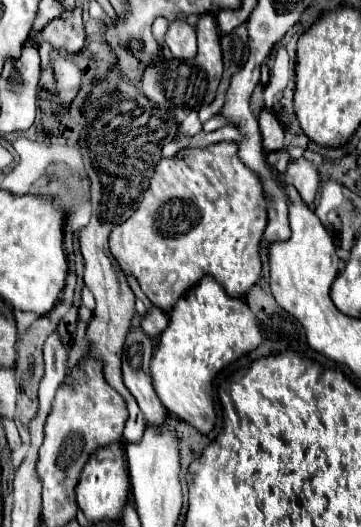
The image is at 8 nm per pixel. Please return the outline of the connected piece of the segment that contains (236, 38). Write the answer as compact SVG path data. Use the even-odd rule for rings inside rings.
M246 25L236 27L228 35L222 35L222 51L224 51L224 75L222 75L222 87L220 97L228 89L232 75L236 75L248 61L250 47L248 47L248 29Z

